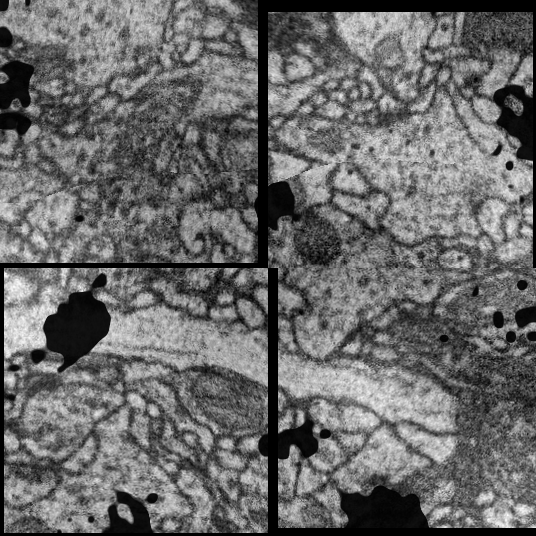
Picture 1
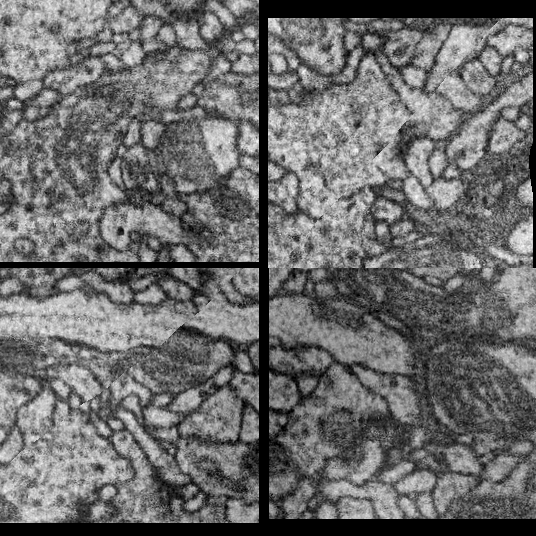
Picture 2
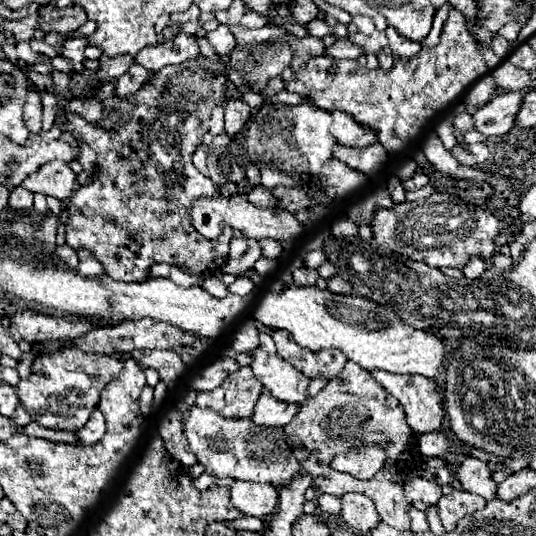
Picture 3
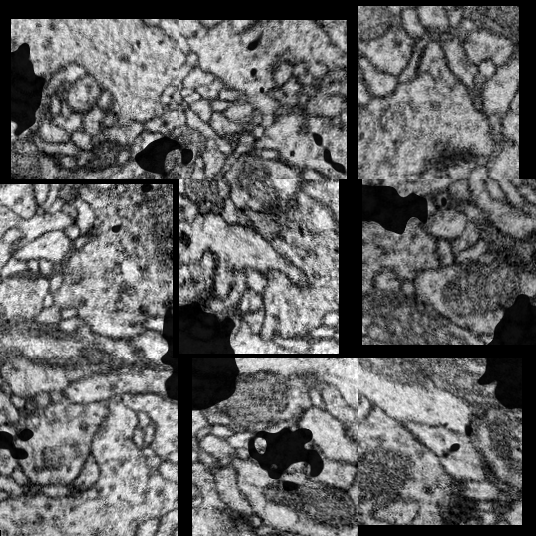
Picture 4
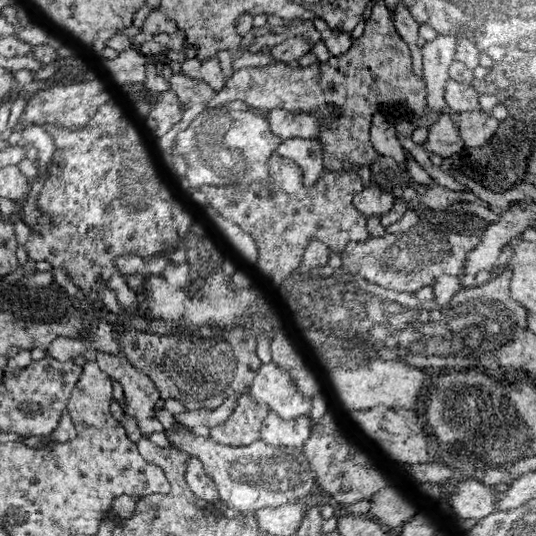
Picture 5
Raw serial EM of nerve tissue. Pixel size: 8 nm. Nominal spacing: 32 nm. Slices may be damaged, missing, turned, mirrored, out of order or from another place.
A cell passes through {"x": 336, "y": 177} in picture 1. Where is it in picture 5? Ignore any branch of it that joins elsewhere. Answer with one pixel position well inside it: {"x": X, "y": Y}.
{"x": 286, "y": 126}

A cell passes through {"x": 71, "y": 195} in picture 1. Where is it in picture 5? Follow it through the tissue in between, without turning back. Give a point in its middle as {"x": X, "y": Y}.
{"x": 7, "y": 182}

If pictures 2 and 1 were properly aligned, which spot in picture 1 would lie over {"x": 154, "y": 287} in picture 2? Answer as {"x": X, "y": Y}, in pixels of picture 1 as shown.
{"x": 232, "y": 307}

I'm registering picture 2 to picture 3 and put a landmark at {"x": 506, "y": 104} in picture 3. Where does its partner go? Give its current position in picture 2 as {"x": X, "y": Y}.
{"x": 471, "y": 132}

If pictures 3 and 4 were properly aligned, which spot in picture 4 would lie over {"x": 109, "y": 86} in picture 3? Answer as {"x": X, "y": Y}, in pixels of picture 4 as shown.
{"x": 121, "y": 154}

